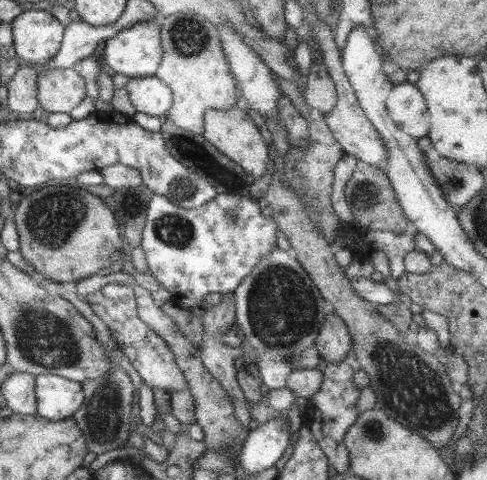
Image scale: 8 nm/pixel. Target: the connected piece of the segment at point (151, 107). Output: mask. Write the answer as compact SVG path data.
M157 75L131 78L126 87L138 111L158 117L170 116L175 93L162 78Z

